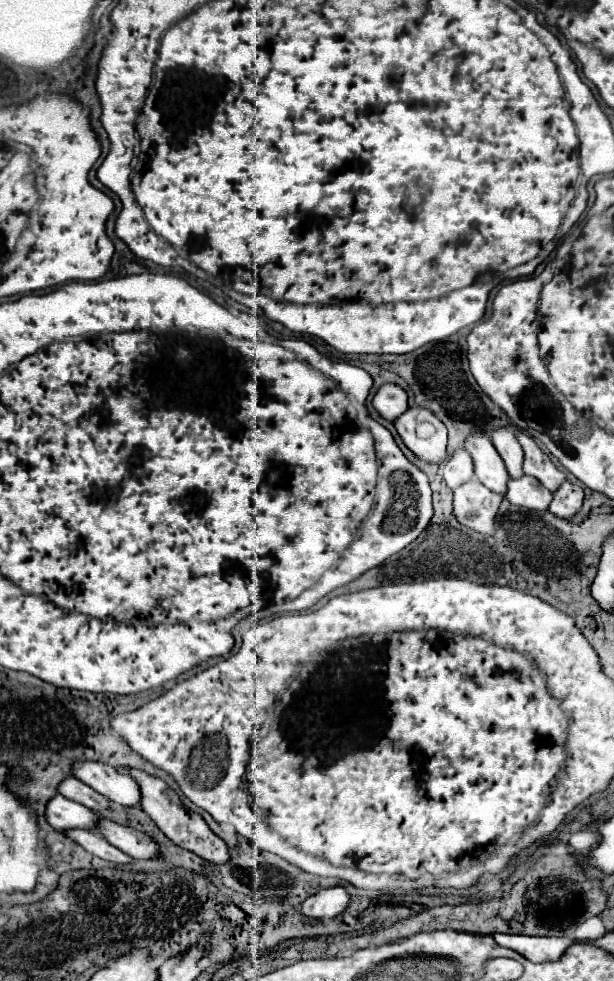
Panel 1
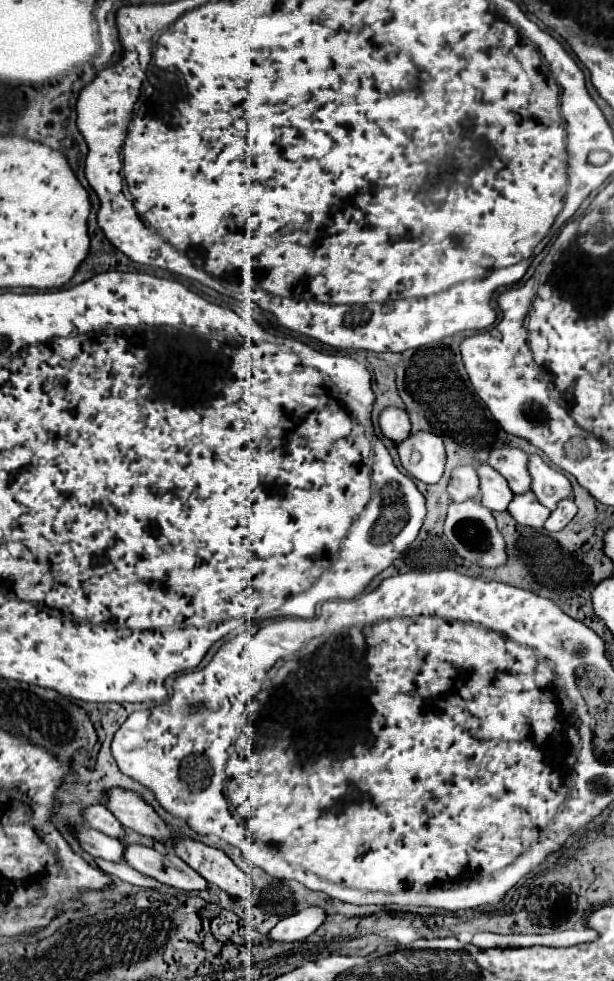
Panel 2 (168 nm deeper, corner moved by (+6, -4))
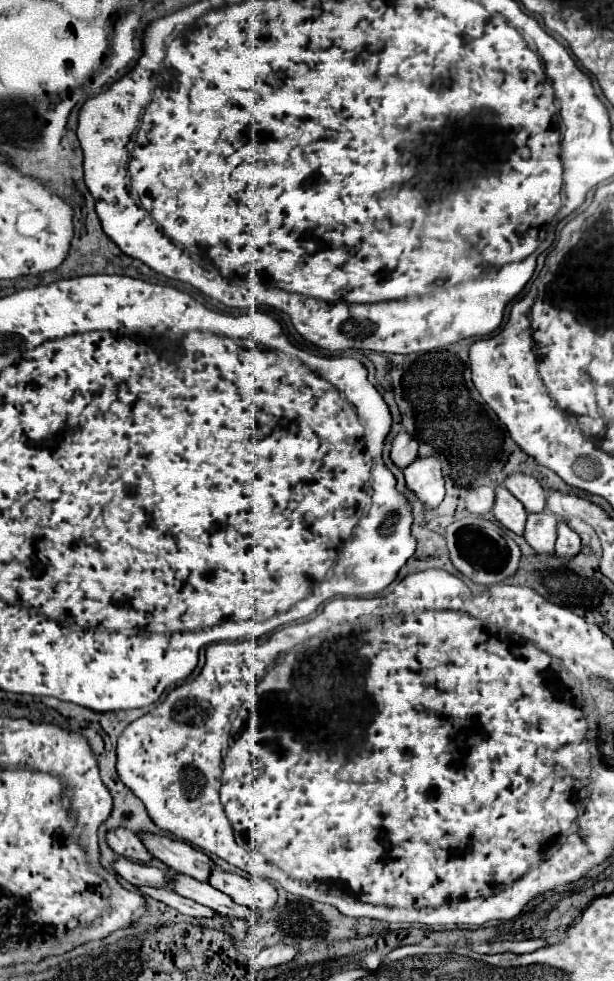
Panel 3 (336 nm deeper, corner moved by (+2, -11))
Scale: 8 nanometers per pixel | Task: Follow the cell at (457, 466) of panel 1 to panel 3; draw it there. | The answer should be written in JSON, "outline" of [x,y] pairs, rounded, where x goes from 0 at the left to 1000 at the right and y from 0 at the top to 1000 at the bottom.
{"outline":[[[775,496],[772,501],[762,503],[759,507],[759,519],[765,523],[792,523],[805,515],[805,498],[801,496]]]}

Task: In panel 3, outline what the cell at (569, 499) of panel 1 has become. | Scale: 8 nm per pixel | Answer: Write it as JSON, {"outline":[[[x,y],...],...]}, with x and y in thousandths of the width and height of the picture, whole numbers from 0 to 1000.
{"outline":[[[922,531],[909,533],[909,549],[906,549],[906,564],[912,568],[935,568],[945,562],[945,547],[935,543]]]}

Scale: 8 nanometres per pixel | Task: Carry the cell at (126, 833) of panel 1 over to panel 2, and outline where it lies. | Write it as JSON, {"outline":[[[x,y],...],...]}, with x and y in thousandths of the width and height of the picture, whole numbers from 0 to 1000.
{"outline":[[[212,860],[202,869],[202,875],[218,887],[238,893],[248,893],[257,899],[283,903],[290,907],[319,909],[319,907],[342,905],[342,901],[319,887],[313,887],[303,879],[296,879],[293,873],[287,873],[283,869],[261,871],[248,864]]]}

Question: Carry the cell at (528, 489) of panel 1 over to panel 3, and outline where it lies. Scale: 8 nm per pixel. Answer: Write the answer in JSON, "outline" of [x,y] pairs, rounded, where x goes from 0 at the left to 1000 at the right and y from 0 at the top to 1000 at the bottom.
{"outline":[[[860,523],[853,547],[863,558],[870,558],[876,564],[896,564],[902,562],[906,551],[906,535],[909,529],[893,523]]]}

